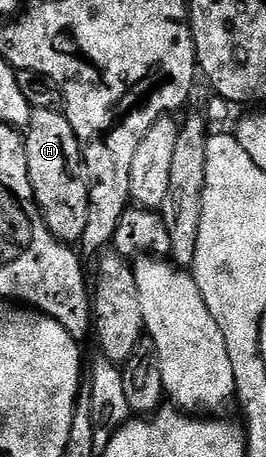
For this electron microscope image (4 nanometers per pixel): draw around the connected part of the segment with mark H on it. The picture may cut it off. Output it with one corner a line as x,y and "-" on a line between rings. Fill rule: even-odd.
38,107
24,137
33,196
41,207
45,224
56,239
70,245
76,244
89,224
89,174
75,129
71,129
69,119
60,110

